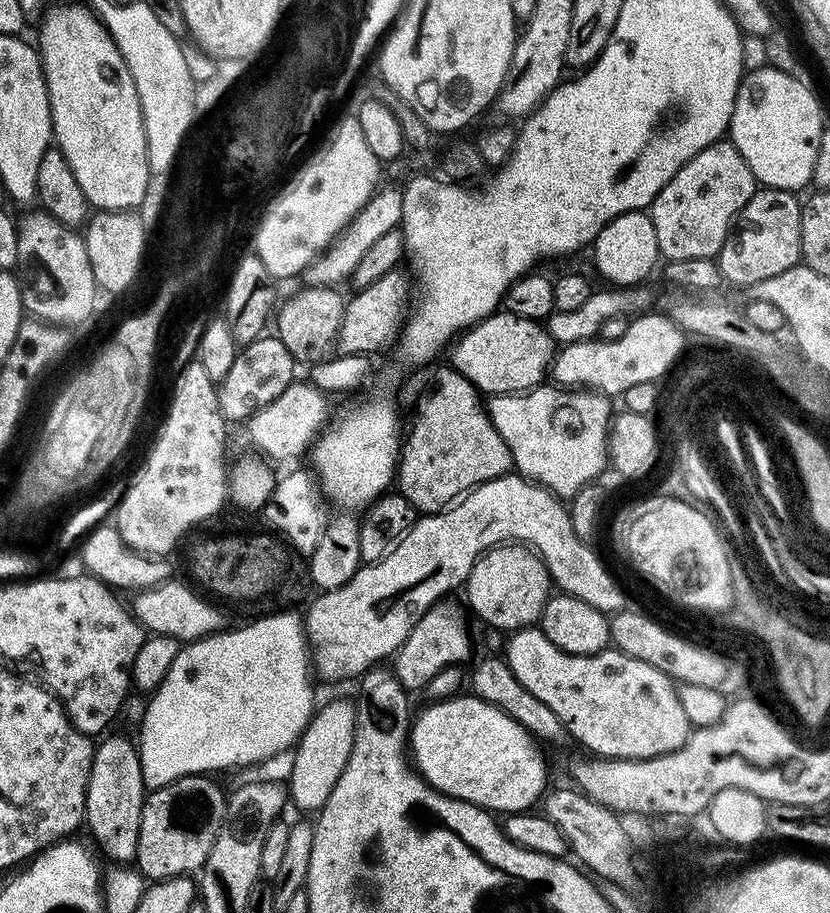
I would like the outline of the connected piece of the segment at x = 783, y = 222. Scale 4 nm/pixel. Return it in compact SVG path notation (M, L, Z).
M757 187L756 192L737 214L724 244L718 253L720 275L724 280L747 290L782 270L790 270L801 263L802 226L800 210L802 200L797 193L777 188Z

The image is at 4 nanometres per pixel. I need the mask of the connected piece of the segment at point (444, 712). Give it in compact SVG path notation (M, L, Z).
M475 694L467 695L432 704L420 717L415 717L410 731L410 752L415 767L437 792L455 800L465 800L496 814L529 811L548 784L548 764L540 753L541 745L532 733L498 706L486 703Z

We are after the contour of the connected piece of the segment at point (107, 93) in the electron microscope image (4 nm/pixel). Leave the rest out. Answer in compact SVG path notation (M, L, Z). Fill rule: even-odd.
M60 4L49 7L43 13L44 21L40 24L40 44L38 51L40 54L40 65L44 67L44 81L48 87L48 97L52 107L52 135L54 137L55 147L63 152L64 157L70 162L74 170L74 178L78 178L78 186L82 186L82 194L86 194L89 205L93 209L106 212L126 212L136 210L141 207L146 198L146 188L148 186L148 151L146 150L146 130L144 129L144 119L142 110L138 102L138 90L134 86L134 78L118 50L118 46L112 40L108 33L108 27L101 22L100 17L96 15L91 7L83 8L80 4Z

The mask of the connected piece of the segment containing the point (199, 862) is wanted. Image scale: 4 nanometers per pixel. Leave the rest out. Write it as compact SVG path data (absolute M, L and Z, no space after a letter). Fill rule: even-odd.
M204 774L183 776L164 788L147 793L140 819L138 850L134 861L141 876L152 882L173 880L175 876L188 876L196 871L199 873L207 865L208 855L214 846L216 835L220 832L220 822L224 819L226 811L226 792L223 792L212 780L215 779Z

